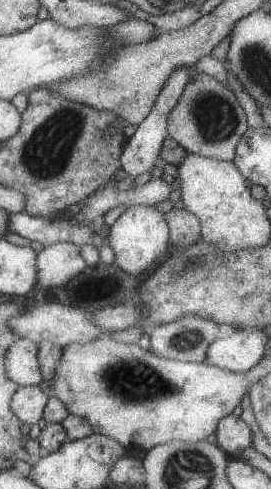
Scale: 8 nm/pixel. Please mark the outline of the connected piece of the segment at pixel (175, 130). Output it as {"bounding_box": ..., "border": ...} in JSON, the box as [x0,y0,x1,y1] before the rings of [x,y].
{"bounding_box":[166,73,247,161],"border":[[[195,73],[183,87],[166,118],[166,135],[187,153],[231,161],[241,135],[247,130],[245,112],[230,88],[205,73]]]}

